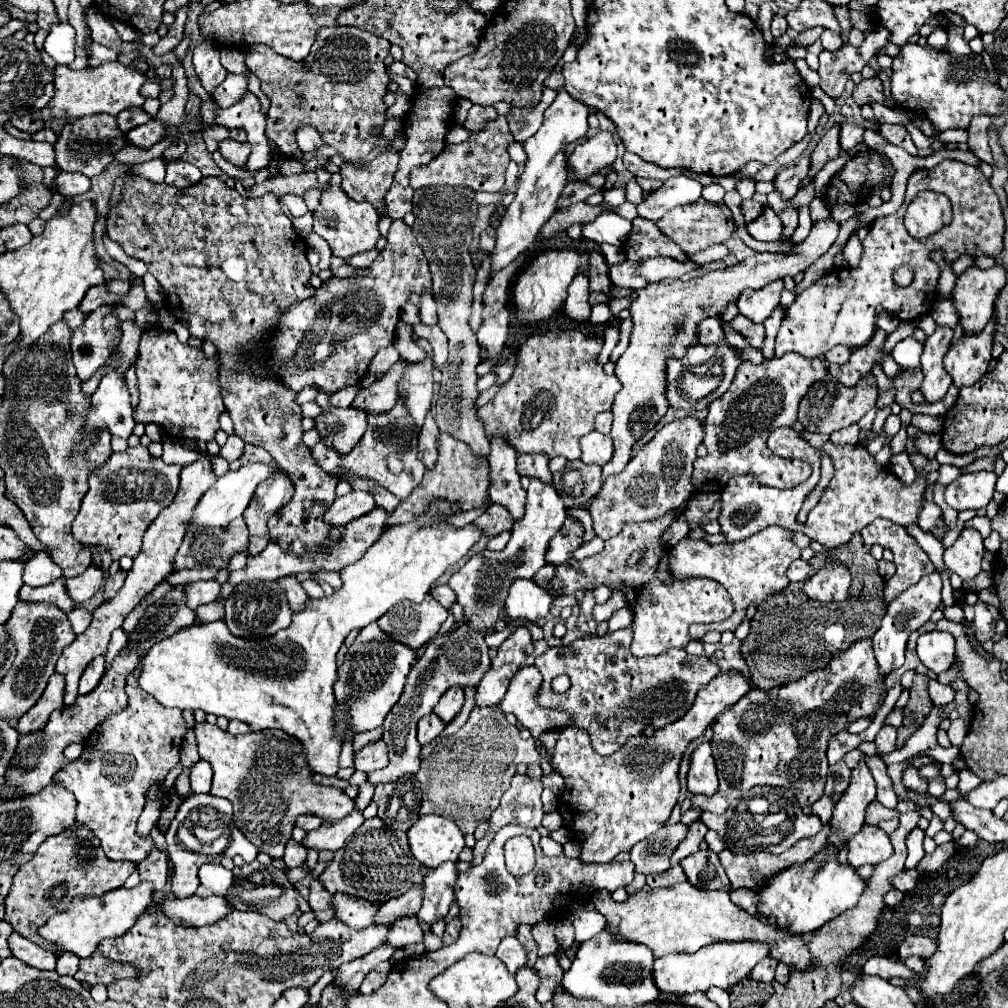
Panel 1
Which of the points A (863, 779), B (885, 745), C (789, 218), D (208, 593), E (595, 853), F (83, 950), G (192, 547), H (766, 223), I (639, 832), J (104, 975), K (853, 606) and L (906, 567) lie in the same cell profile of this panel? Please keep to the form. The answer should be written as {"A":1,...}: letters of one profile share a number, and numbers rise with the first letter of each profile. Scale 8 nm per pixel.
{"A":1,"B":2,"C":3,"D":4,"E":5,"F":6,"G":7,"H":8,"I":5,"J":9,"K":10,"L":11}

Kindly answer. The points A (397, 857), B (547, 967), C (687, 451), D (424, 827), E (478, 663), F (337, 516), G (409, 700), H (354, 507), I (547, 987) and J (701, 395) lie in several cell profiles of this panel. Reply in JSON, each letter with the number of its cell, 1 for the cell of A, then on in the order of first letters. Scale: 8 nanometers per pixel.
{"A":1,"B":2,"C":3,"D":4,"E":5,"F":6,"G":5,"H":6,"I":2,"J":7}

